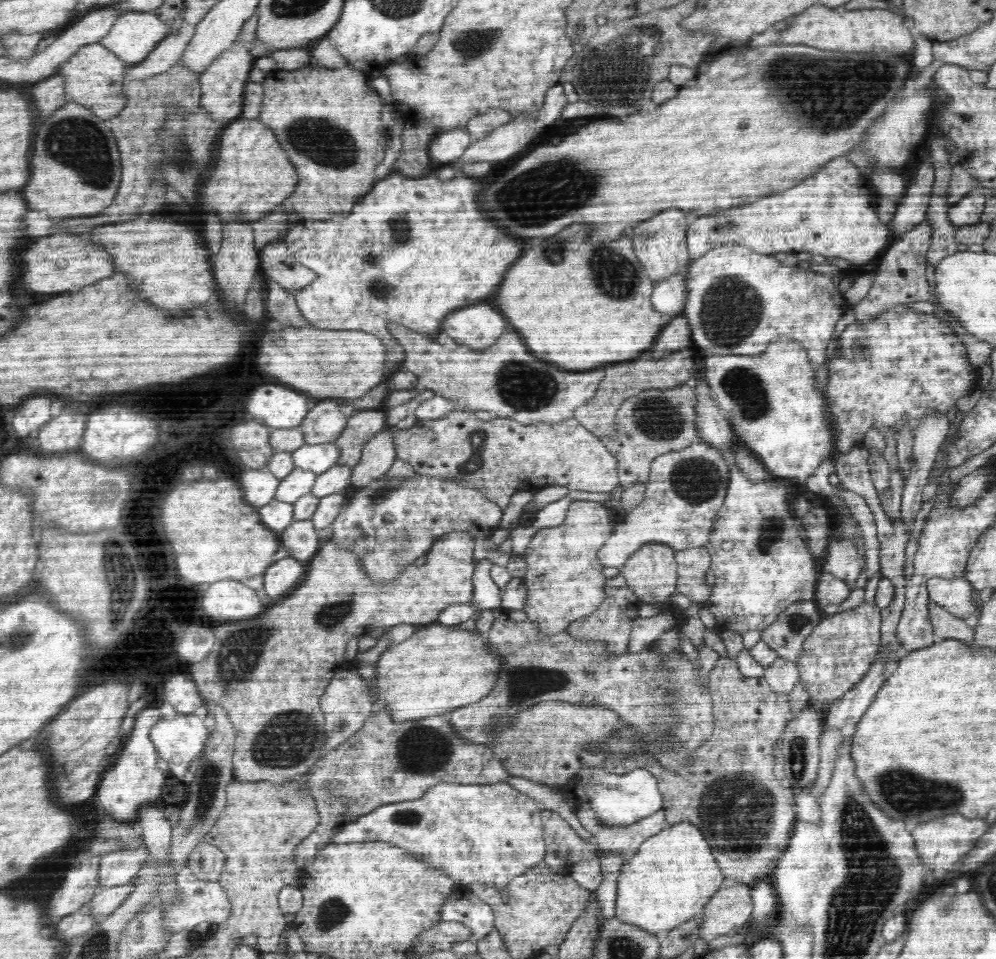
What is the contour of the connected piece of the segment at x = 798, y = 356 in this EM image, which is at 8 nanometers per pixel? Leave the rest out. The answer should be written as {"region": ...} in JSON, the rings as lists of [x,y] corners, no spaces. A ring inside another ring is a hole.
{"region":[[[780,336],[756,356],[708,355],[704,374],[713,400],[730,420],[735,436],[744,440],[773,478],[804,484],[824,458],[834,456],[836,442],[826,414],[826,396],[816,384],[816,370],[803,343]]]}

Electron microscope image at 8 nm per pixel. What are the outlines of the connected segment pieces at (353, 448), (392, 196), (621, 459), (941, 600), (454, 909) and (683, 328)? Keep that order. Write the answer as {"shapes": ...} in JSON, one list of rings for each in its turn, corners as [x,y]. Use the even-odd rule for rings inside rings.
{"shapes":[[[[383,407],[356,411],[334,441],[340,447],[340,458],[336,464],[356,466],[360,462],[366,443],[386,427],[386,422],[387,414]]],[[[392,170],[389,175],[383,179],[376,181],[374,186],[368,191],[362,200],[358,200],[358,204],[354,204],[352,210],[348,214],[336,213],[332,218],[326,220],[300,220],[294,224],[282,238],[290,249],[290,252],[296,257],[296,260],[303,266],[310,268],[316,274],[316,279],[308,286],[293,292],[297,307],[302,313],[302,317],[308,320],[308,324],[316,326],[322,330],[363,330],[367,334],[380,334],[377,338],[388,338],[388,342],[396,342],[390,334],[386,322],[396,322],[402,324],[414,332],[419,334],[432,334],[438,332],[442,318],[446,318],[446,314],[450,314],[456,308],[464,308],[470,306],[472,302],[478,302],[486,296],[490,296],[492,292],[498,290],[500,282],[504,280],[504,274],[508,272],[508,268],[520,258],[524,244],[518,238],[512,238],[510,234],[506,234],[502,228],[498,228],[490,218],[484,216],[478,198],[484,190],[484,182],[476,180],[476,178],[454,178],[454,180],[440,180],[440,178],[448,178],[446,172],[437,172],[430,174],[408,177],[400,171]]],[[[684,382],[668,390],[642,390],[620,404],[615,415],[618,434],[599,438],[618,461],[616,470],[622,486],[627,489],[636,482],[647,484],[656,457],[697,442],[696,398],[698,395],[693,384]]],[[[930,578],[926,583],[928,602],[936,603],[952,616],[973,623],[978,618],[980,604],[973,598],[973,588],[967,578]]],[[[459,886],[440,908],[440,920],[460,922],[470,928],[470,940],[478,942],[494,929],[492,907],[466,887]]],[[[674,316],[668,326],[664,326],[664,334],[656,338],[656,346],[652,350],[647,350],[649,358],[658,360],[666,356],[666,352],[676,352],[683,348],[693,348],[691,328],[685,316]]]]}

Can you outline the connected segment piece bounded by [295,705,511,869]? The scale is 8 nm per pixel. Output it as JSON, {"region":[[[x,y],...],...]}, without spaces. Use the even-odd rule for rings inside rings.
{"region":[[[388,705],[374,710],[364,721],[360,730],[340,743],[340,746],[334,748],[332,752],[328,752],[324,758],[316,761],[306,776],[307,786],[315,798],[320,813],[320,824],[314,833],[302,841],[300,848],[295,849],[300,850],[300,856],[295,856],[295,862],[302,869],[312,862],[312,858],[316,858],[318,850],[322,850],[328,842],[332,842],[332,836],[342,827],[369,814],[376,807],[393,802],[416,800],[426,790],[441,783],[472,785],[473,783],[508,782],[511,777],[487,746],[472,743],[468,741],[468,738],[460,737],[460,734],[452,729],[450,712],[395,722]]]}

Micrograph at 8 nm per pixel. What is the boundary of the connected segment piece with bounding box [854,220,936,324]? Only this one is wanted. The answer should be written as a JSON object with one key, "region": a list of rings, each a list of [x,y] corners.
{"region":[[[924,220],[917,224],[910,232],[906,232],[891,241],[886,250],[879,257],[878,265],[874,270],[874,284],[868,295],[855,305],[856,321],[866,324],[868,320],[874,320],[878,314],[899,305],[908,305],[919,301],[931,303],[933,292],[931,292],[926,278],[928,270],[927,252],[932,238],[932,226]]]}

